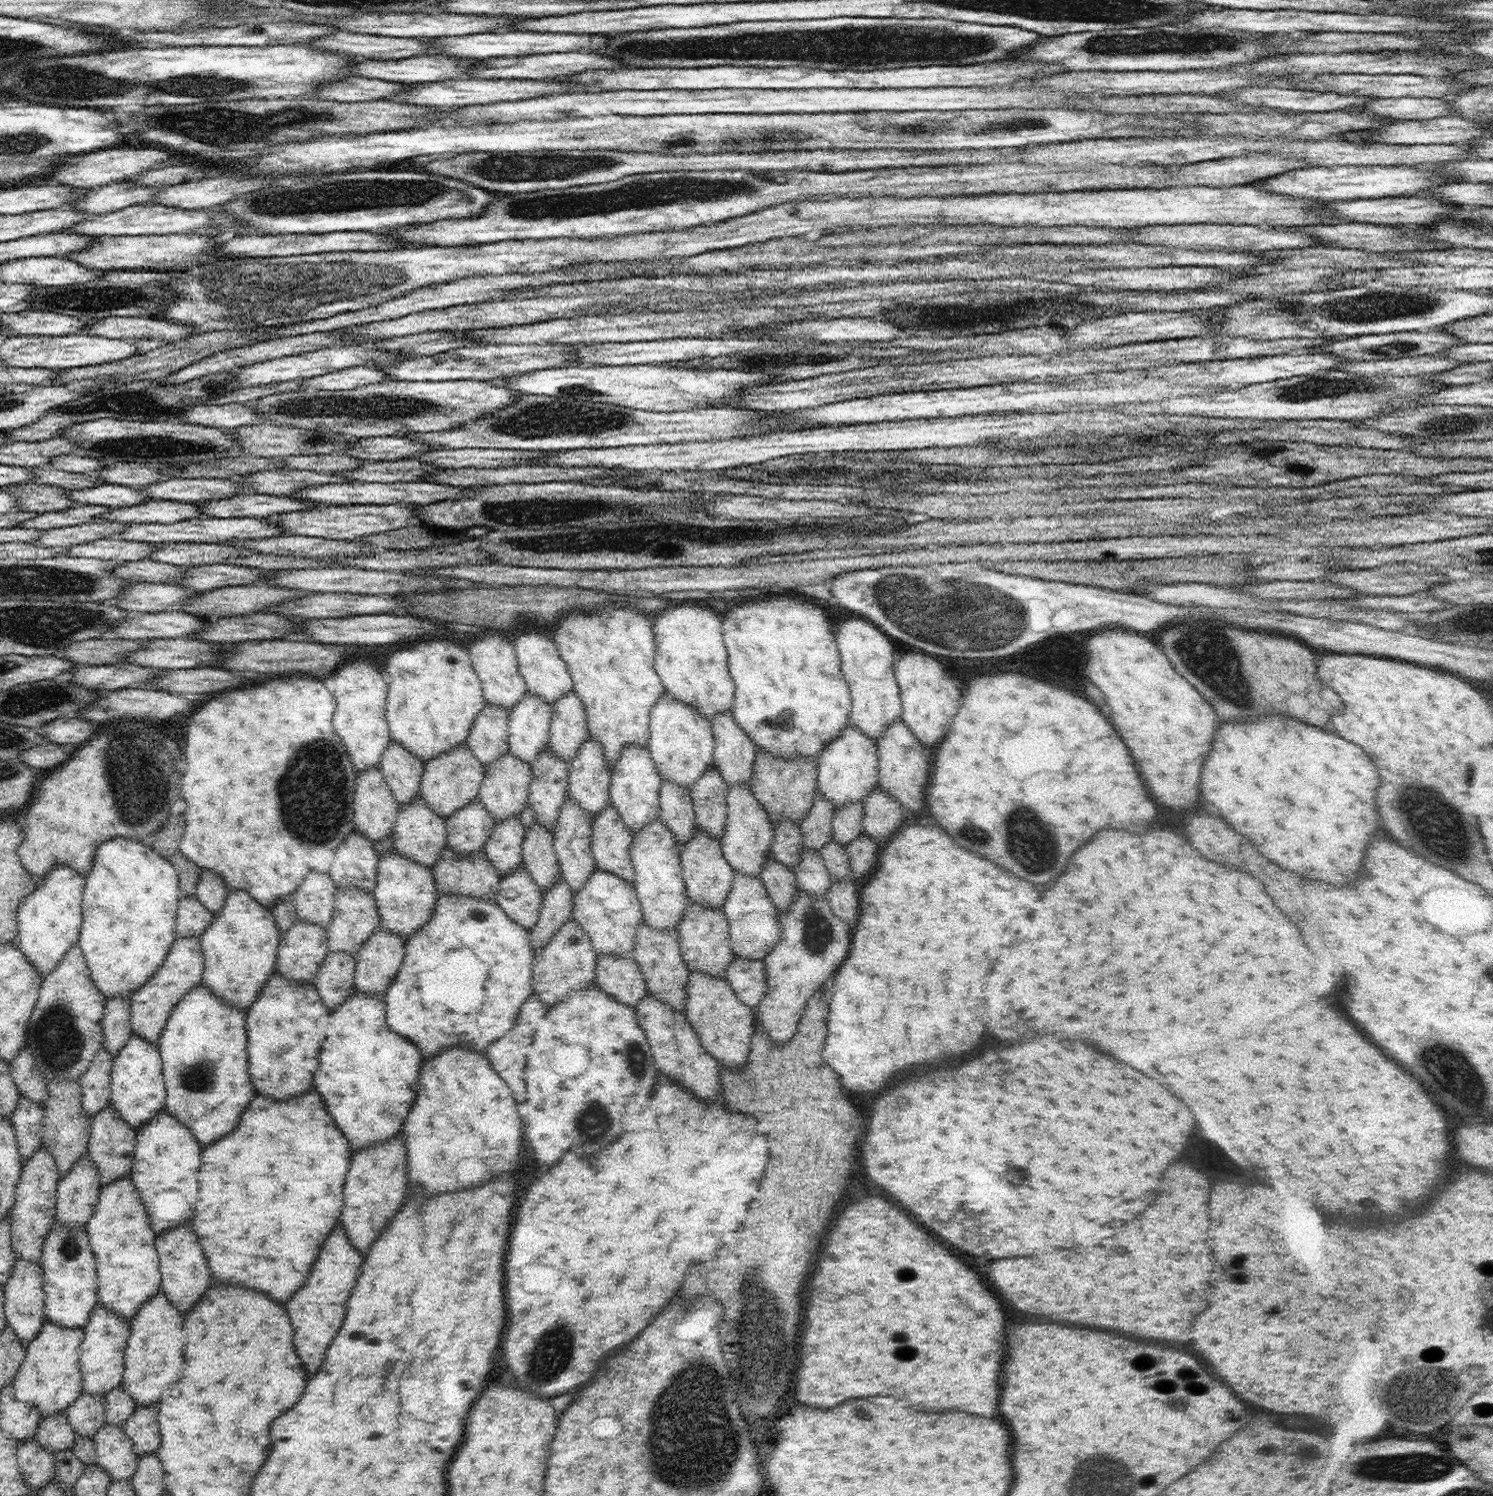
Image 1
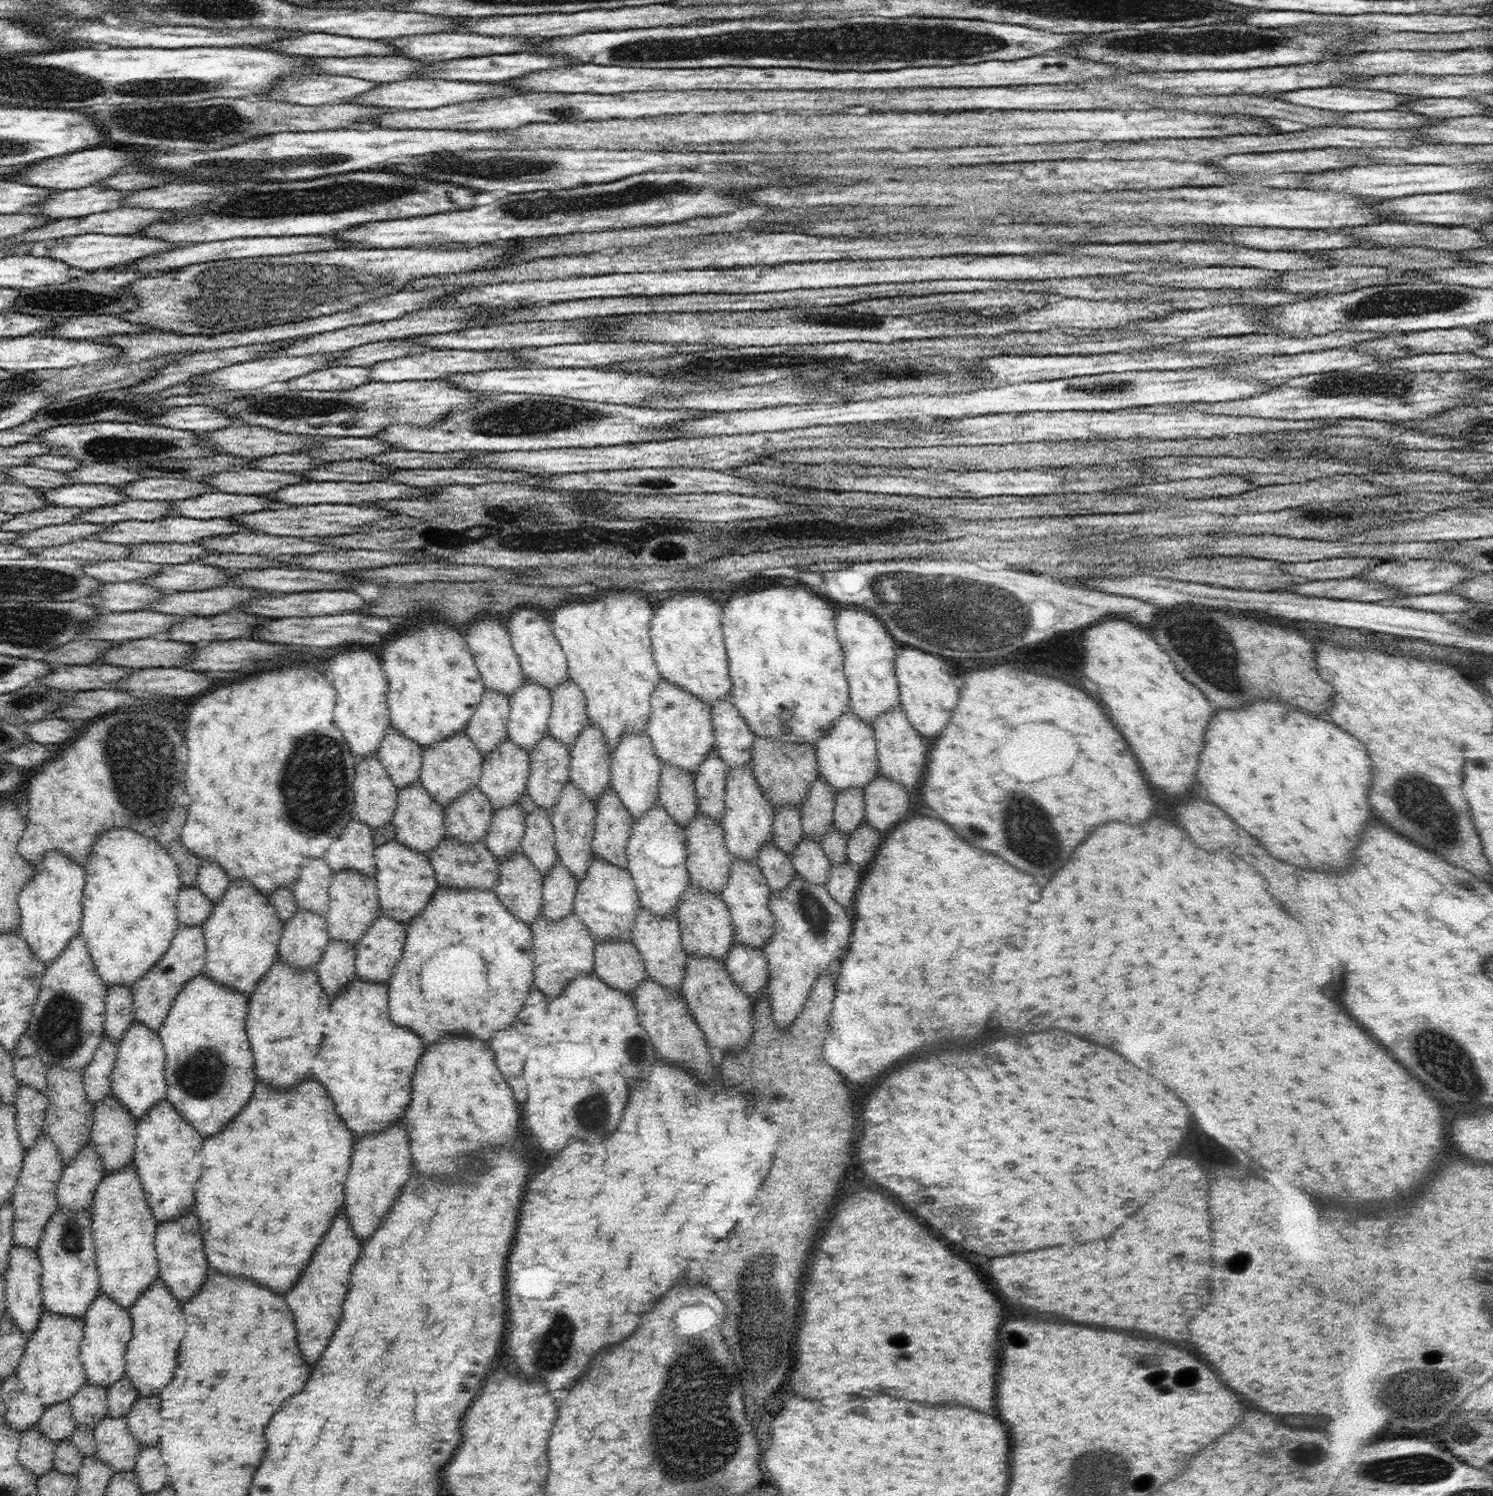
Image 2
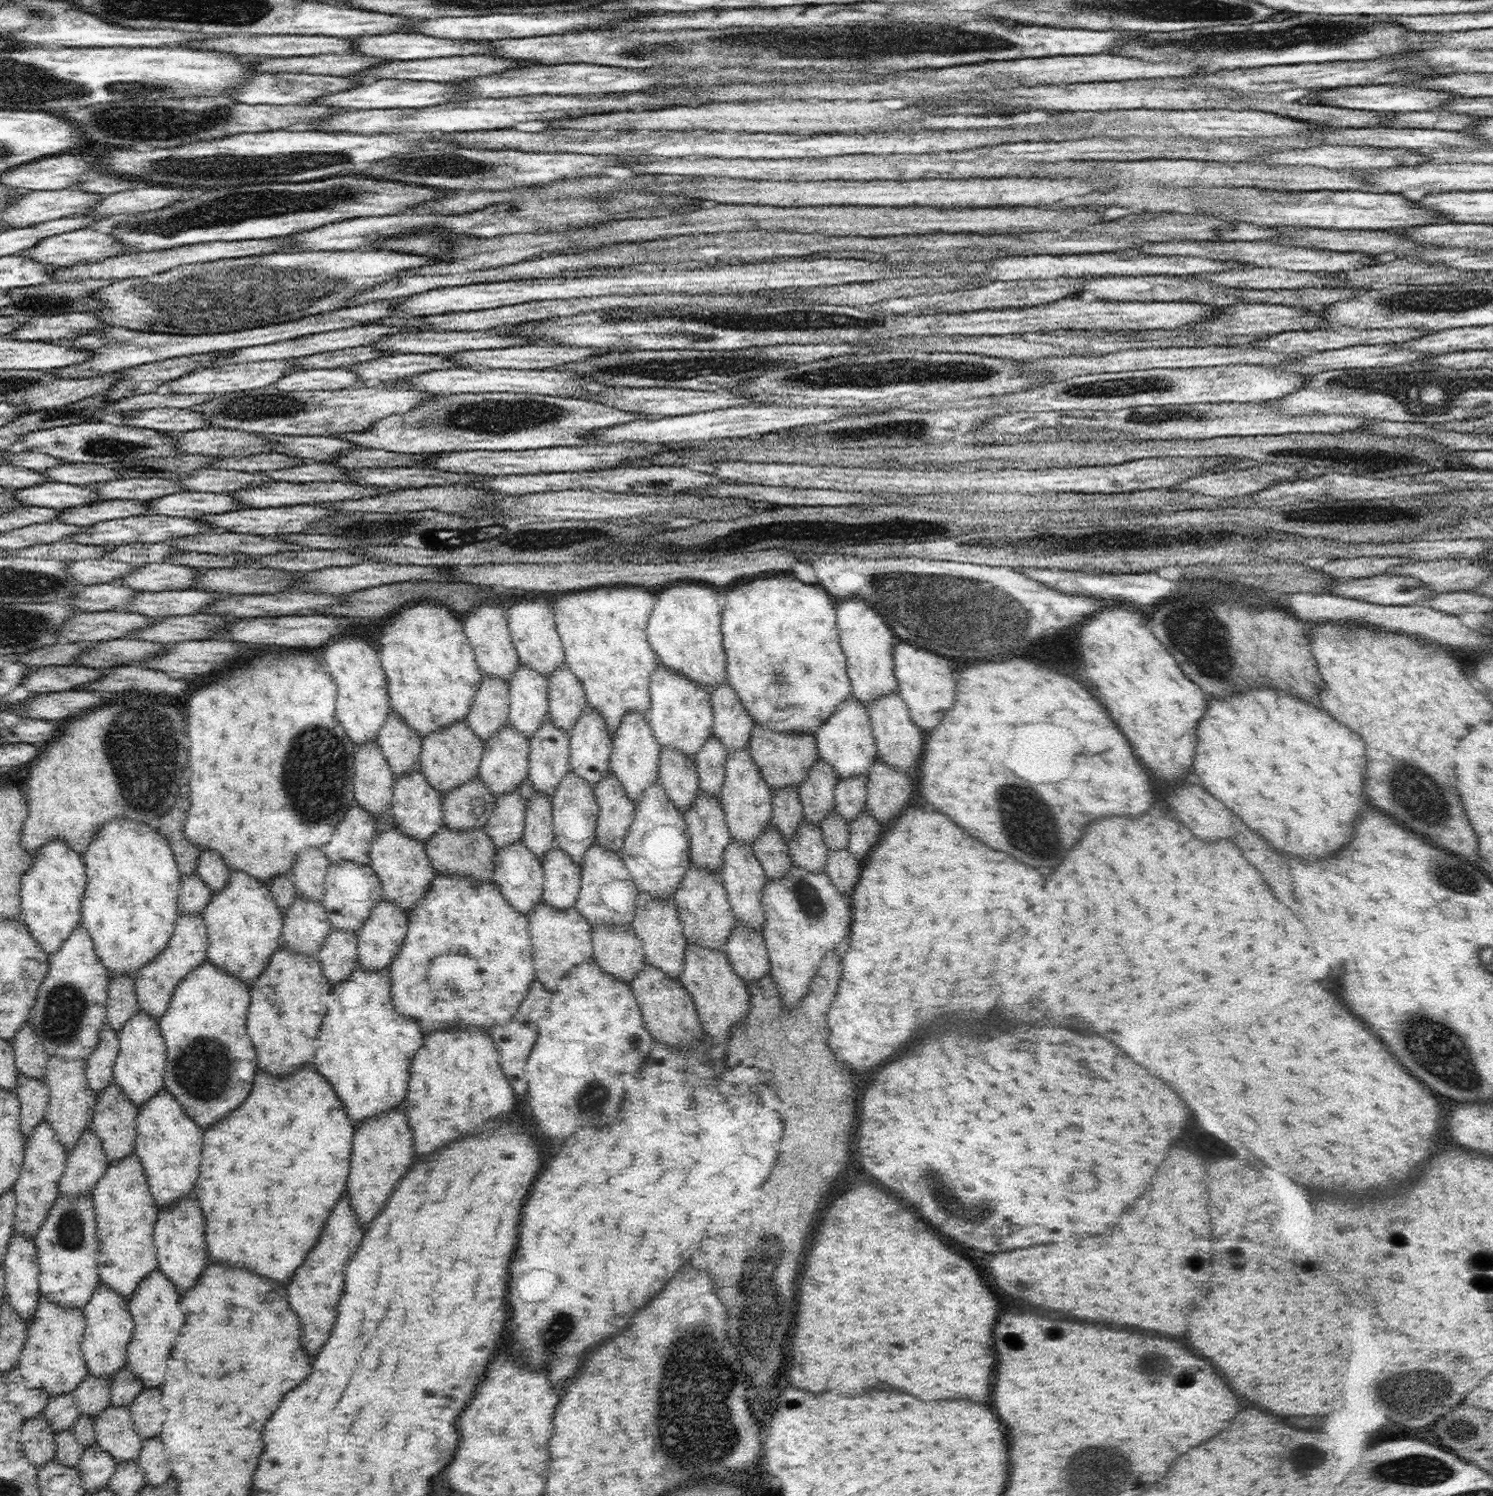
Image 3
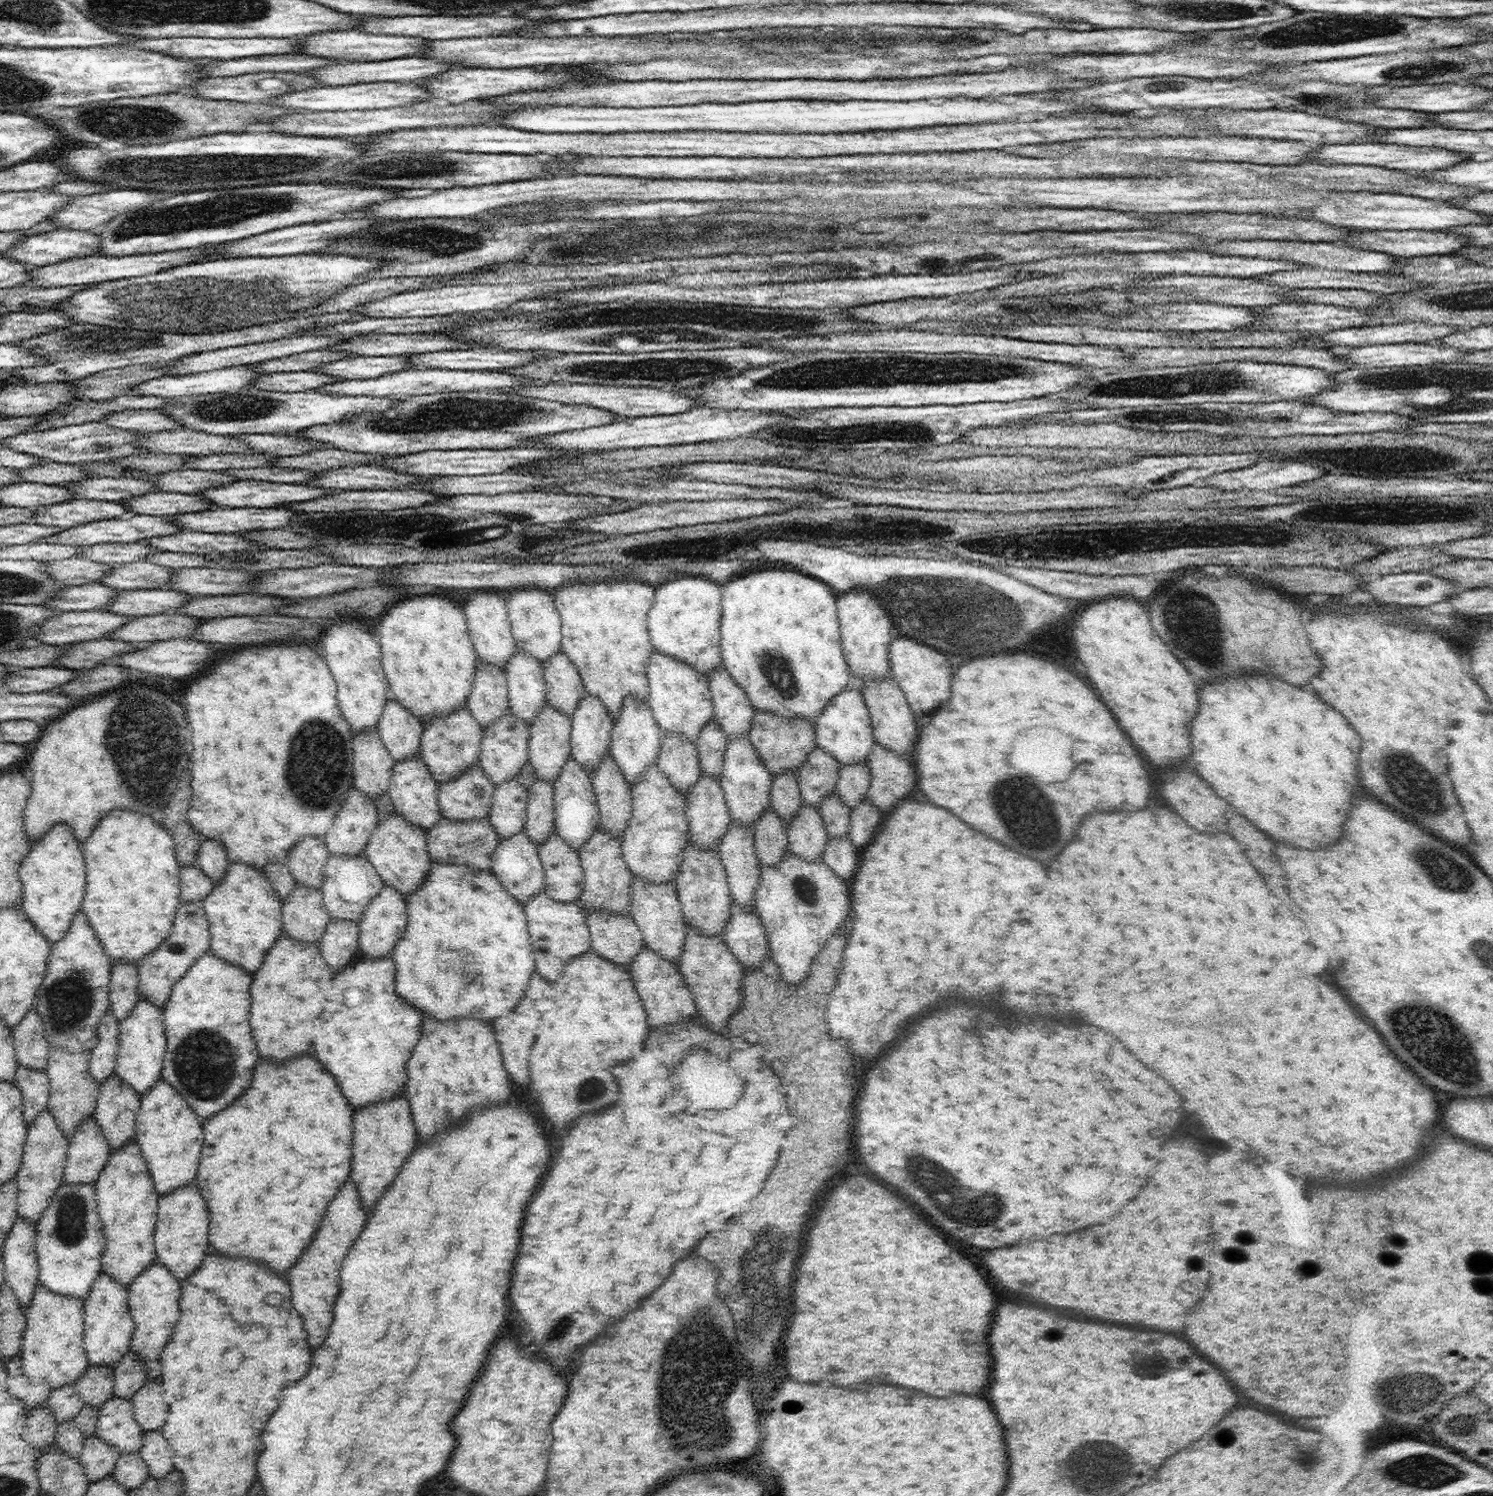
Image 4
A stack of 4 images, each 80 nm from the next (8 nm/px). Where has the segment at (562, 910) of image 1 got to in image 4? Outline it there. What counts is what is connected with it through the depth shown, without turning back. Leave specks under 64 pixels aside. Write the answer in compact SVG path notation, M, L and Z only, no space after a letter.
M554 830L548 840L539 846L539 859L545 870L545 888L550 898L563 903L577 902L585 889L585 876L579 857L579 852L572 848Z

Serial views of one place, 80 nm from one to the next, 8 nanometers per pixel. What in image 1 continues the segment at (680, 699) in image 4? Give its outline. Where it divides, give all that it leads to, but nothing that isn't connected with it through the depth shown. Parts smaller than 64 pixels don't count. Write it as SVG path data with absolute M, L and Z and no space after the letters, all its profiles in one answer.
M666 690L651 710L648 740L647 746L659 775L664 781L674 781L684 787L684 790L692 790L704 771L714 764L715 736L711 721L700 714L698 709L675 699Z

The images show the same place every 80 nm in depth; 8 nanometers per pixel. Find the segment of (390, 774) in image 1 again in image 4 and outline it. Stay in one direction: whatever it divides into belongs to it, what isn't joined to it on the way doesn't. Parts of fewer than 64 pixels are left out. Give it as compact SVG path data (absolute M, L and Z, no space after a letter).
M387 700L376 727L396 763L419 752L423 724L398 701Z

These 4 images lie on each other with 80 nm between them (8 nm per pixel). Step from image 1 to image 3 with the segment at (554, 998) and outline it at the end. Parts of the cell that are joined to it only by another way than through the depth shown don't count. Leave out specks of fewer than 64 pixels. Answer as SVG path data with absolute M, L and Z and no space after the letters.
M544 900L535 904L528 918L536 979L550 992L554 992L562 978L575 966L593 959L592 926L575 906L560 910L551 907Z

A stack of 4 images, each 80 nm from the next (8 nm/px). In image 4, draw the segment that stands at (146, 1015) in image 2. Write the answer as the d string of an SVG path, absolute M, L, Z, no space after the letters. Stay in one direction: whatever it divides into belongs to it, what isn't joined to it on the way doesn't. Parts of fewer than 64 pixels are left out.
M200 901L195 903L181 902L179 904L170 936L165 941L162 941L157 949L142 957L138 962L141 998L150 1000L158 1008L165 1008L176 982L188 972L188 969L197 958L200 958L202 954L209 950L211 943L209 926L206 911Z

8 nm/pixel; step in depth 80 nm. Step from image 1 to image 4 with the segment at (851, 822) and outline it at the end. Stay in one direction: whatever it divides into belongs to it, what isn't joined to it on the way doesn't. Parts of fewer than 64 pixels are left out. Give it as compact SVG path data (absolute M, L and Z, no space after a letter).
M868 760L853 765L842 765L834 788L835 793L852 812L853 808L866 798L871 779L872 773Z

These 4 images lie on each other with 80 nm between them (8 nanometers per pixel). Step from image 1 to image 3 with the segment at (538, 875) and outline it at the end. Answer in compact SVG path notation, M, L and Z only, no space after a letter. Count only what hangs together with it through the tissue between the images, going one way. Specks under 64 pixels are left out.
M535 792L526 802L522 840L543 864L545 854L554 847L553 804L546 794Z

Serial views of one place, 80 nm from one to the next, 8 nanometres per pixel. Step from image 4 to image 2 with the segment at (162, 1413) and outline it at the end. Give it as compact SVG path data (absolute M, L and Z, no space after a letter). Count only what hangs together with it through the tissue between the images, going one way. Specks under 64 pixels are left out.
M139 1397L126 1415L128 1428L141 1442L142 1446L154 1446L158 1444L160 1434L160 1398Z

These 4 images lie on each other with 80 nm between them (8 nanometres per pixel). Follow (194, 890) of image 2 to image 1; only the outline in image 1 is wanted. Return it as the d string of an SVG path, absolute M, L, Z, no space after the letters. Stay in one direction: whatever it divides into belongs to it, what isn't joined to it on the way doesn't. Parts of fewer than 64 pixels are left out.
M195 894L187 897L181 896L175 926L177 936L180 938L200 937L214 917L214 914L198 900Z

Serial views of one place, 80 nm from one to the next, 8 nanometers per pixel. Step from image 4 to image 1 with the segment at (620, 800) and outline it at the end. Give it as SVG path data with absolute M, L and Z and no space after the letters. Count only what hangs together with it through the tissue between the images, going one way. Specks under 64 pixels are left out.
M612 803L593 819L592 832L591 851L596 866L634 883L634 867L629 853L634 834Z

